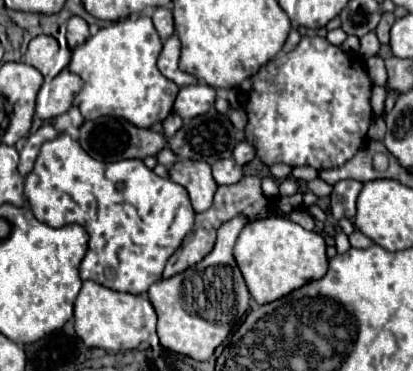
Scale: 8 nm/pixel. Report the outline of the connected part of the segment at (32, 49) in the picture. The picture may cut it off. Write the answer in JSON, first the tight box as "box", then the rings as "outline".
{"box":[23,22,73,78],"outline":[[[67,22],[57,32],[56,38],[39,35],[31,39],[23,61],[41,71],[43,77],[53,78],[70,62],[73,49],[67,43]]]}

